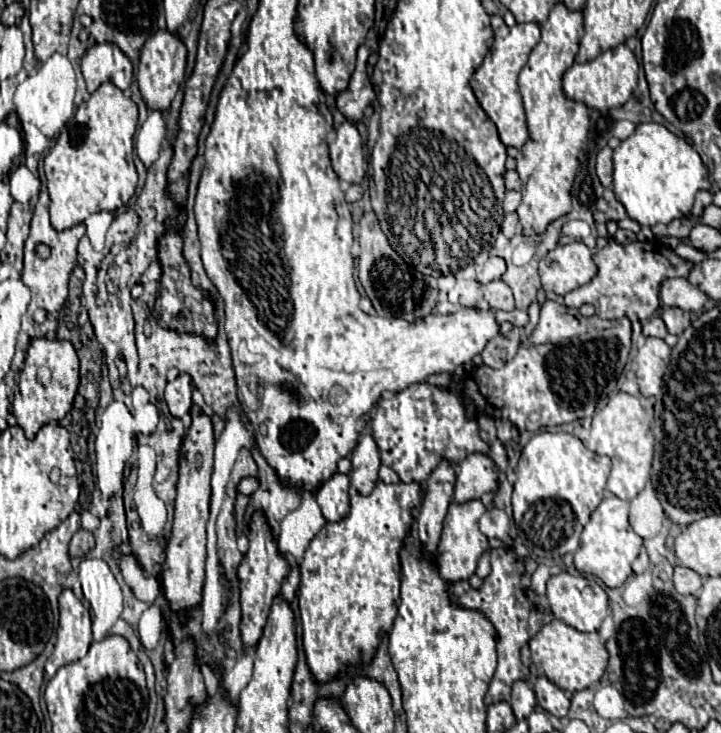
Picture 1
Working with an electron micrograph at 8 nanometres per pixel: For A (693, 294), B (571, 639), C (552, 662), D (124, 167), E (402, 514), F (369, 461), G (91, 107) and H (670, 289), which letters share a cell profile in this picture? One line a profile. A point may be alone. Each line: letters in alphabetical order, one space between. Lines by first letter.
A H
B C
D G
E
F

